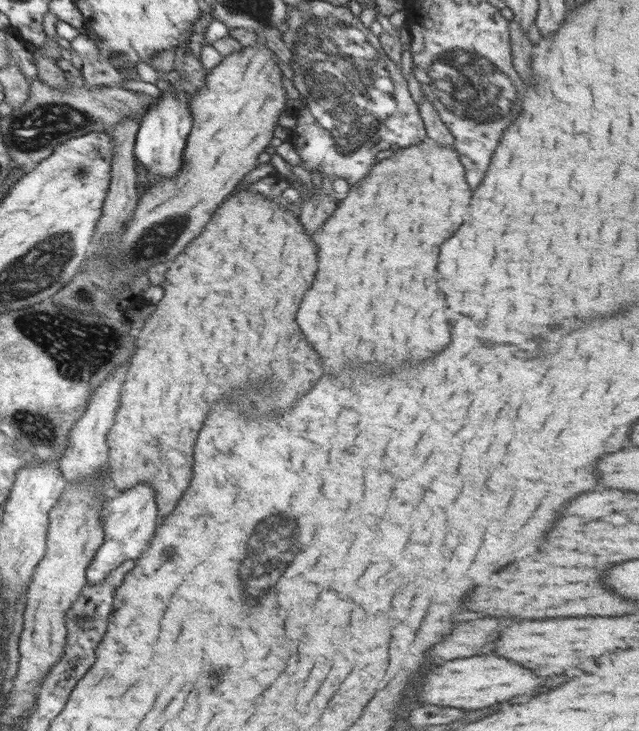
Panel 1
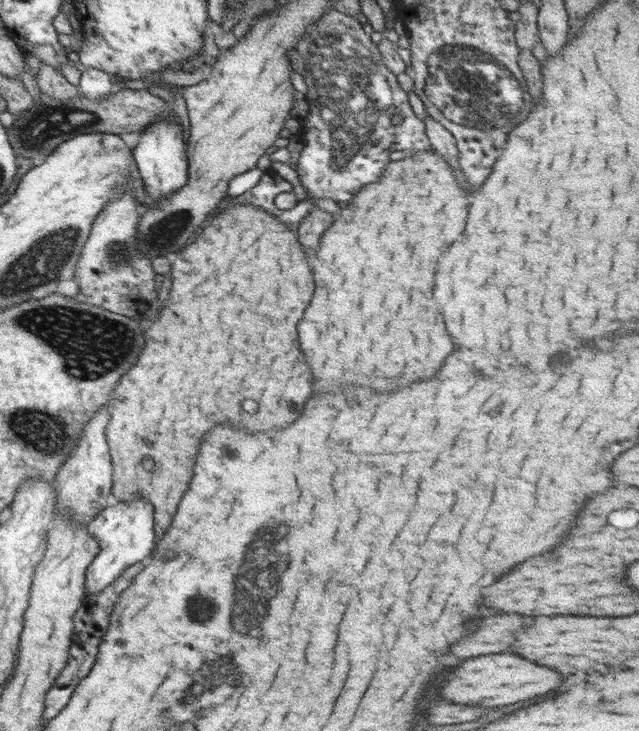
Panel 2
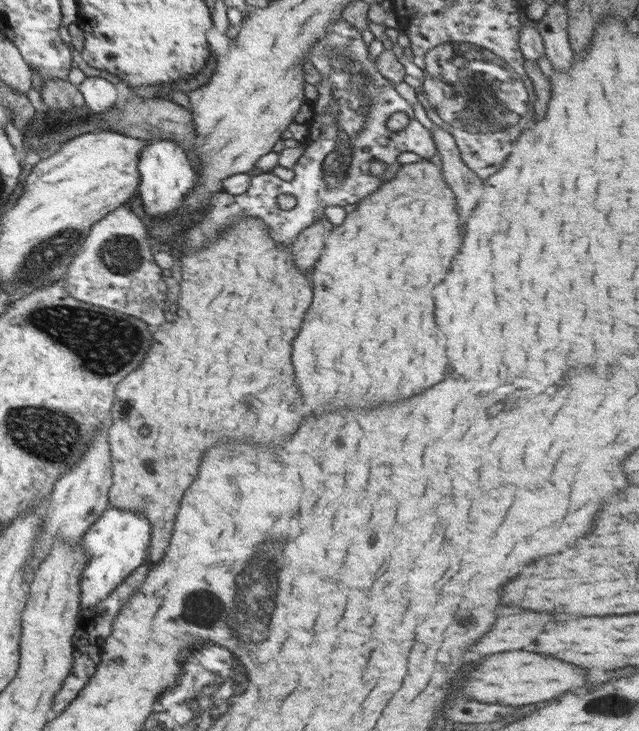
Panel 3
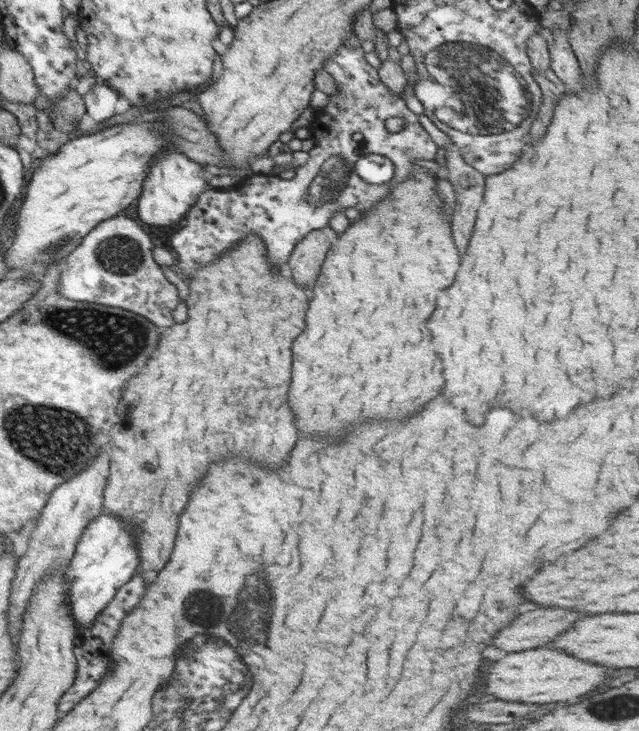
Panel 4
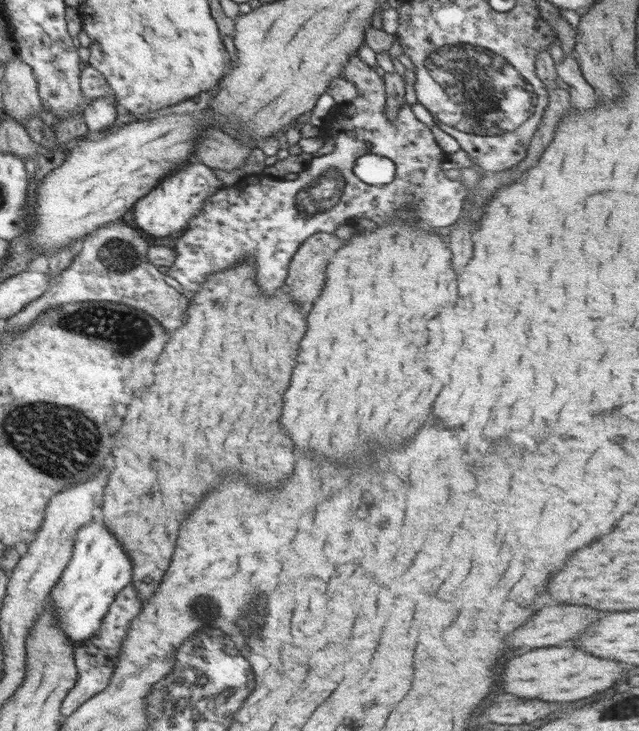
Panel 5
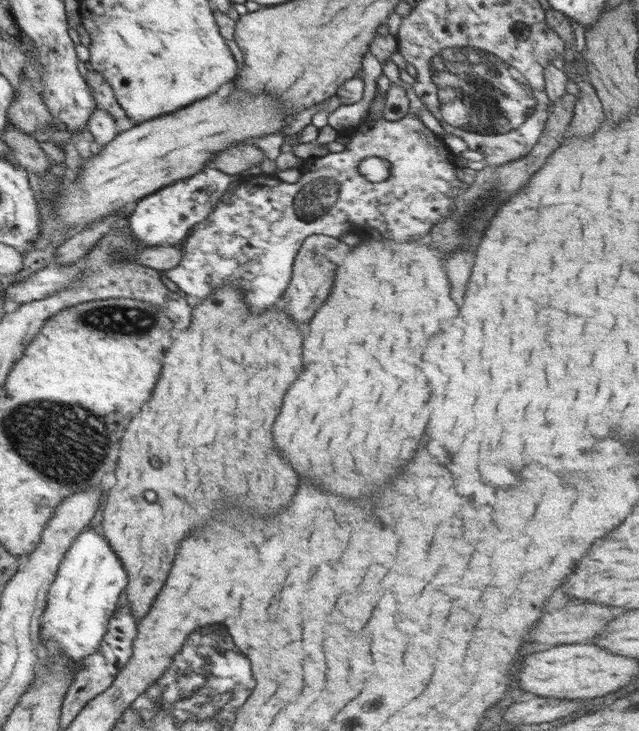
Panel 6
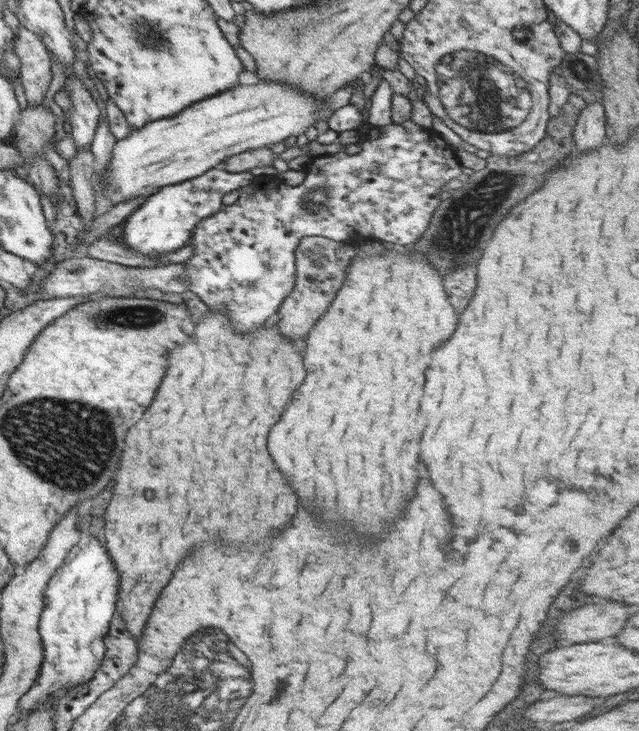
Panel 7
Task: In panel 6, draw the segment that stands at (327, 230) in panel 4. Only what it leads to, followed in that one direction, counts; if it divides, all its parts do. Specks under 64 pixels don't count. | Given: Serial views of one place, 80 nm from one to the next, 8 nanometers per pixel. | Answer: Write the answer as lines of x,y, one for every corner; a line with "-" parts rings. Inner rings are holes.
320,234
308,236
304,240
294,262
290,286
284,292
284,302
286,302
284,308
294,320
308,322
314,316
316,308
320,308
322,302
328,298
332,282
334,282
334,278
332,278
334,268
336,268
334,264
338,264
342,260
342,256
344,256
342,252
346,252
346,250
351,250
351,247
343,241

